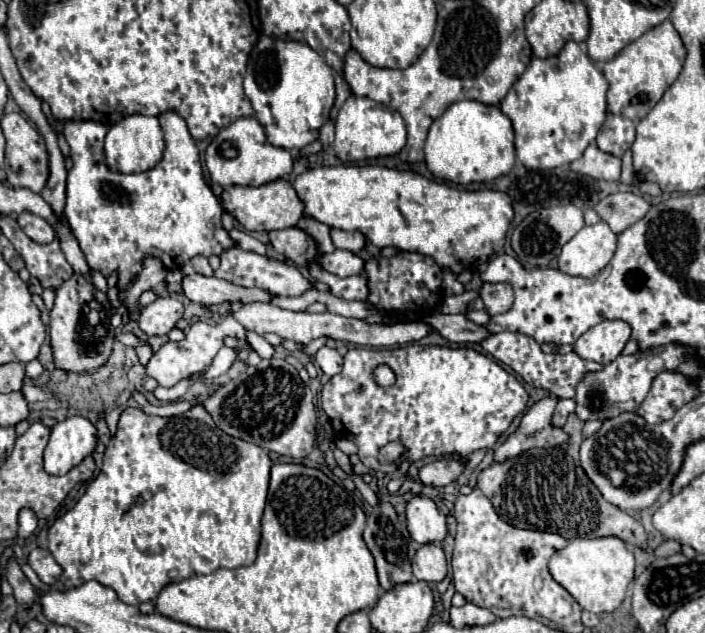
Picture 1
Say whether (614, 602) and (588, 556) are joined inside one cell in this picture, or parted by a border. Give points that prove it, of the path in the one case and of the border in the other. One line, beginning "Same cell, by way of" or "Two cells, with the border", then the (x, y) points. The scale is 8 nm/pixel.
Same cell, by way of (599, 582)

